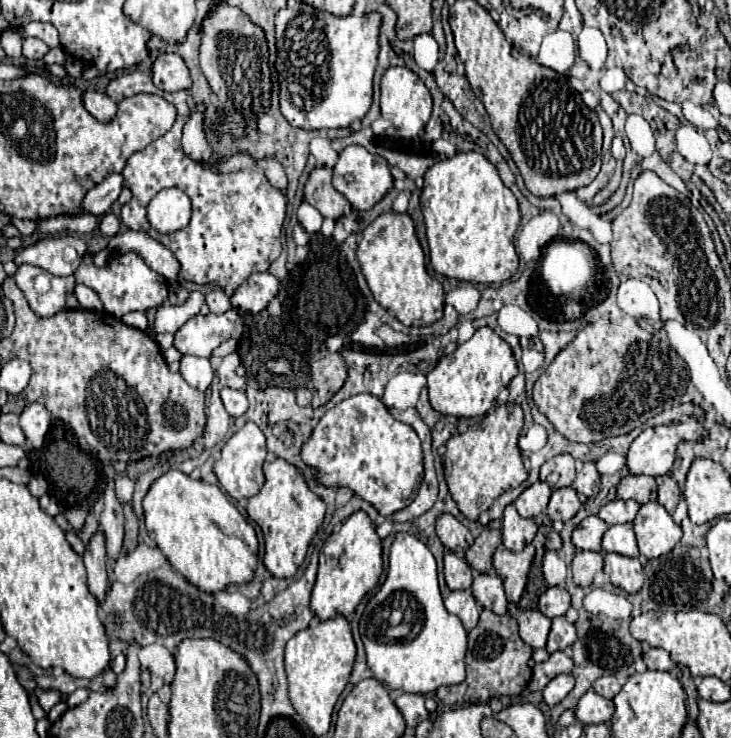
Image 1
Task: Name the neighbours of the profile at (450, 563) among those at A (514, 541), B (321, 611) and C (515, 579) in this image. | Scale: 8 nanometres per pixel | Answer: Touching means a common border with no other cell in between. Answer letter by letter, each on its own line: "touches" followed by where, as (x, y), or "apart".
A: apart
B: apart
C: apart

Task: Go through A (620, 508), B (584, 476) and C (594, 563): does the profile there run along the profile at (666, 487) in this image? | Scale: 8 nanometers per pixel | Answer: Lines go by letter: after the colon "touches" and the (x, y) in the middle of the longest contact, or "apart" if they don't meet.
A: apart
B: apart
C: apart

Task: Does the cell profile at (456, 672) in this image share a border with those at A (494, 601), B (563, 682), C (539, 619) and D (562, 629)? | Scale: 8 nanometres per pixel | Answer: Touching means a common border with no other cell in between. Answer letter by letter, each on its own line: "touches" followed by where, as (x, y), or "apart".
A: apart
B: apart
C: apart
D: apart

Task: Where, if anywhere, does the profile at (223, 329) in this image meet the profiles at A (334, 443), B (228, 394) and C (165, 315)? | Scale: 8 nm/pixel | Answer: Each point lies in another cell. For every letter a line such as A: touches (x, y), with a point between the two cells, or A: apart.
A: apart
B: apart
C: touches (186, 321)

